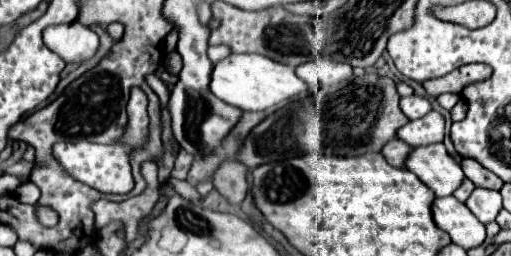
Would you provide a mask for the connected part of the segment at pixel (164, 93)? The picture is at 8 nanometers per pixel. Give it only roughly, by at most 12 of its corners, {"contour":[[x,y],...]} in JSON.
{"contour":[[155,74],[146,81],[158,95],[162,108],[170,98],[169,87]]}

